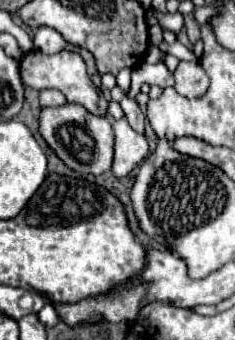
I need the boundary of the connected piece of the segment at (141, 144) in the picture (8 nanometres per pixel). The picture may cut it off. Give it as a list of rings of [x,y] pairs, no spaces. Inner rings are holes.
[[[125,118],[113,122],[115,138],[115,162],[113,162],[113,174],[115,176],[127,176],[135,166],[139,166],[147,154],[149,146],[143,134],[137,134]]]

